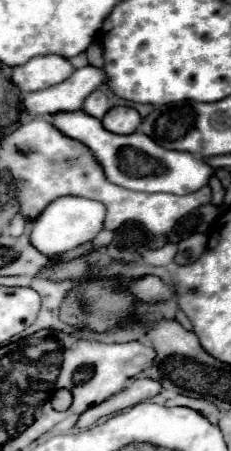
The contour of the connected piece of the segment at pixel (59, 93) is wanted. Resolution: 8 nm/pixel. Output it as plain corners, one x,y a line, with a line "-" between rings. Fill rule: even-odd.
81,67
67,81
53,85
51,89
29,93
23,101
33,115
53,115
57,111
77,111
83,101
101,85
107,83
107,73
101,67

